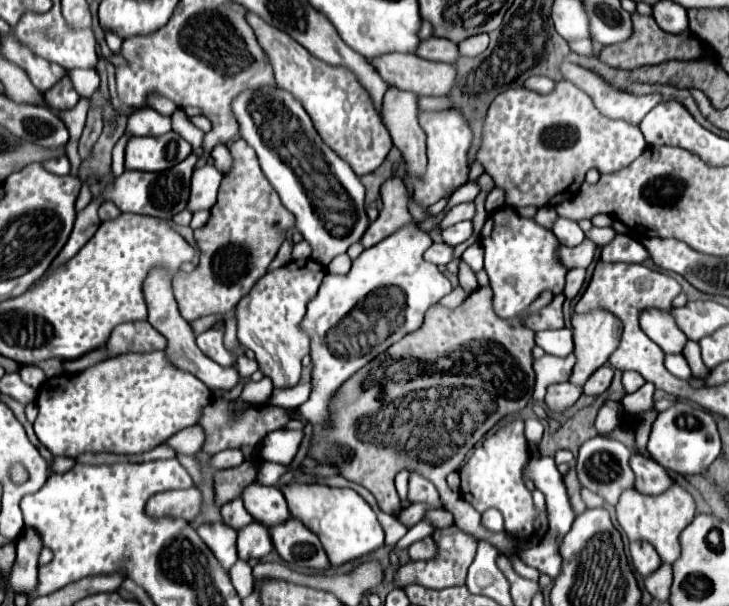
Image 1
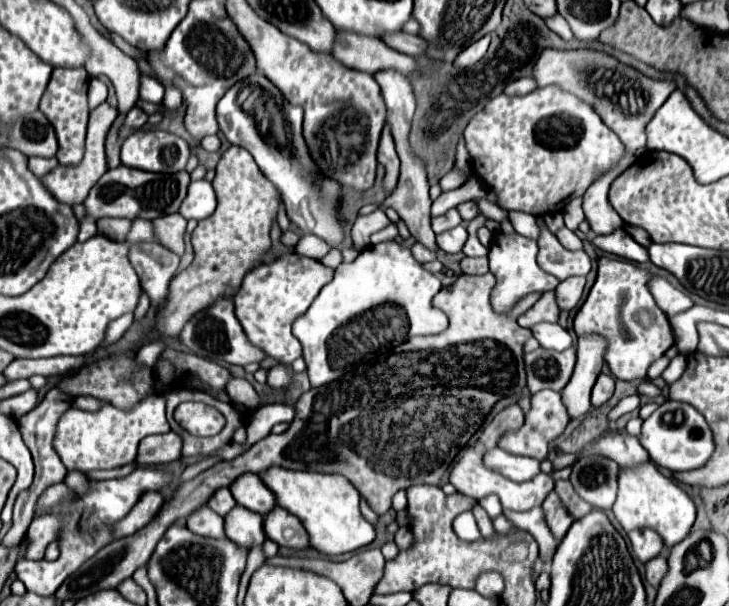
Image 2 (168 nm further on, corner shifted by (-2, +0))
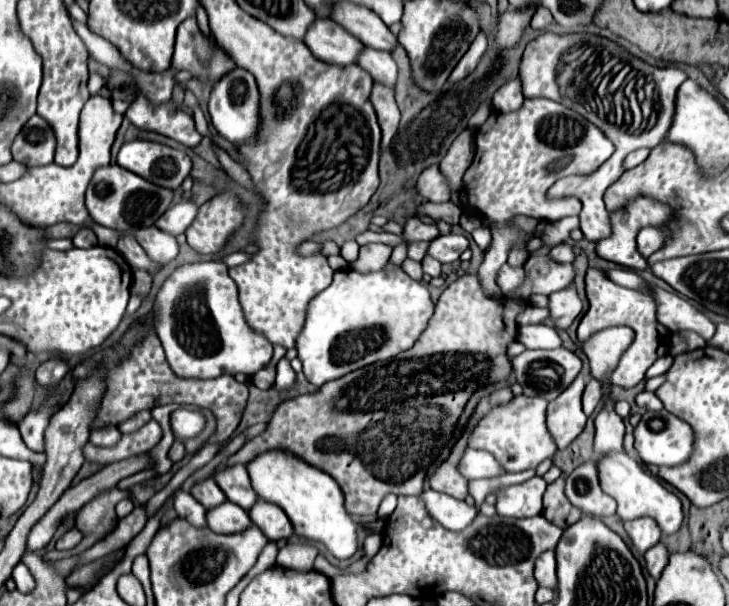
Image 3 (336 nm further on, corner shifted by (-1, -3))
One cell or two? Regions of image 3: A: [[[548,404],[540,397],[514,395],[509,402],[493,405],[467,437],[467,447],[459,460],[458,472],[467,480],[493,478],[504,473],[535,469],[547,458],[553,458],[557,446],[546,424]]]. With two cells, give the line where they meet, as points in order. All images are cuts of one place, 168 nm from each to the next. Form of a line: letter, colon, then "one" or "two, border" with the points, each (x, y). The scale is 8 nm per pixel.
A: two, border (466, 447), (485, 449), (505, 472)

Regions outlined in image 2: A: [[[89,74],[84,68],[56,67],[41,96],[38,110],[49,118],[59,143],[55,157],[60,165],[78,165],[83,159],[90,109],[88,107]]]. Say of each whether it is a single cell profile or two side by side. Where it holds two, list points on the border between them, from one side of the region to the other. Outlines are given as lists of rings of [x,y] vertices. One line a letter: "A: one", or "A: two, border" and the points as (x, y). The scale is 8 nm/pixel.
A: one

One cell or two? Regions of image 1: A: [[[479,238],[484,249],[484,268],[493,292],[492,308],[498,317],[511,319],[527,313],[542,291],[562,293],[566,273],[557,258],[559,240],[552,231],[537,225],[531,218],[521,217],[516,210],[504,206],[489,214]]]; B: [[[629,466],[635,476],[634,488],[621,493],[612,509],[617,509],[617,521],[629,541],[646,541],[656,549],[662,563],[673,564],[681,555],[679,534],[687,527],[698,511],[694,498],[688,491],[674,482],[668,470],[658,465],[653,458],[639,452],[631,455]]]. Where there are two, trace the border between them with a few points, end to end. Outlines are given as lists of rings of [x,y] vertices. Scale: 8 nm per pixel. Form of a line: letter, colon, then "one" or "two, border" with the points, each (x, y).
A: one
B: two, border (674, 482), (665, 490), (656, 494), (645, 494), (634, 488)

